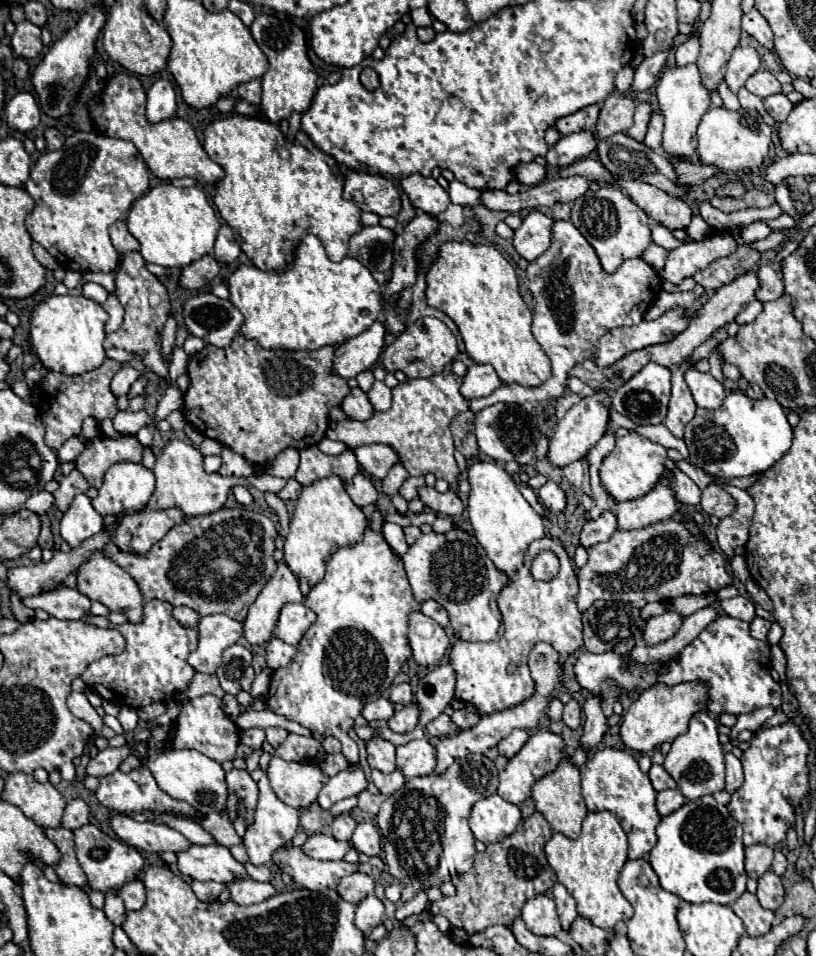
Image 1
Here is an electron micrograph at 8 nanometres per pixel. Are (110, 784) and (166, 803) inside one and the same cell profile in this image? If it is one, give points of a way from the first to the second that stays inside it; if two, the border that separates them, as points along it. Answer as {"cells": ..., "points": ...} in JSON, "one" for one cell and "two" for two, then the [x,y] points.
{"cells":"one","points":[[135,792],[143,800],[157,794]]}

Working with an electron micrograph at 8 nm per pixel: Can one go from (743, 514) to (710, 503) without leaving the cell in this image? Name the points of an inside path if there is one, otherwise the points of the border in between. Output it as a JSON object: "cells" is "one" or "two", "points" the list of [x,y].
{"cells":"two","points":[[719,482],[720,486],[737,502],[735,512],[729,515],[729,517],[721,519]]}

